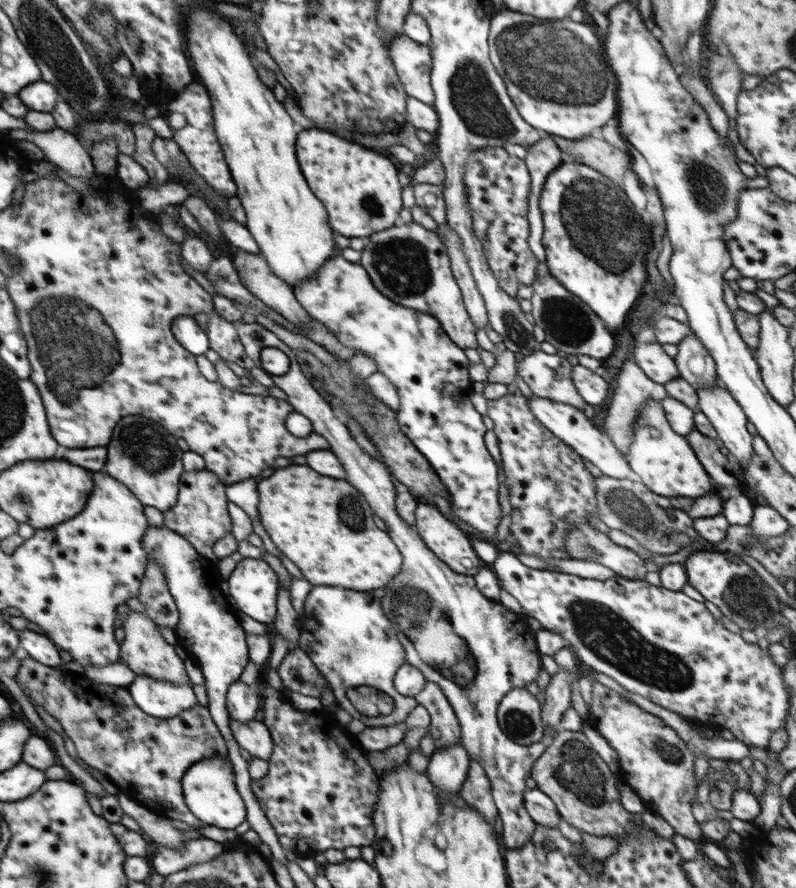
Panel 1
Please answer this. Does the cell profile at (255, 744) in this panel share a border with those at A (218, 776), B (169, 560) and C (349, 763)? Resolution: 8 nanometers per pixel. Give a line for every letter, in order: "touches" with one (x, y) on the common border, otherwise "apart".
A: apart
B: touches (232, 733)
C: touches (270, 736)

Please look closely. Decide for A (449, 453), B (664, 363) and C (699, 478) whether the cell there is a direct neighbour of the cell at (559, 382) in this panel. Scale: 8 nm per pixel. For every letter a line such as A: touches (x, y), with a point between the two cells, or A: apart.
A: apart
B: apart
C: apart

